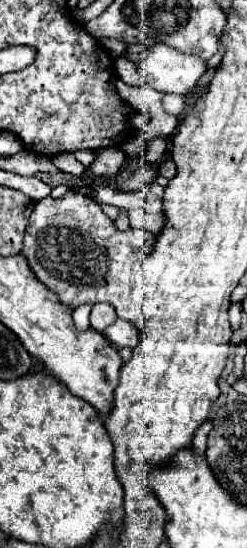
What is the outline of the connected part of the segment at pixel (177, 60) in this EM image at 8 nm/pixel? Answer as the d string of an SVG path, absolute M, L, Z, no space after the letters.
M156 44L148 50L148 56L140 62L142 72L146 74L148 86L162 94L182 94L188 96L194 92L200 76L206 70L206 62L198 56L176 52L166 44Z

